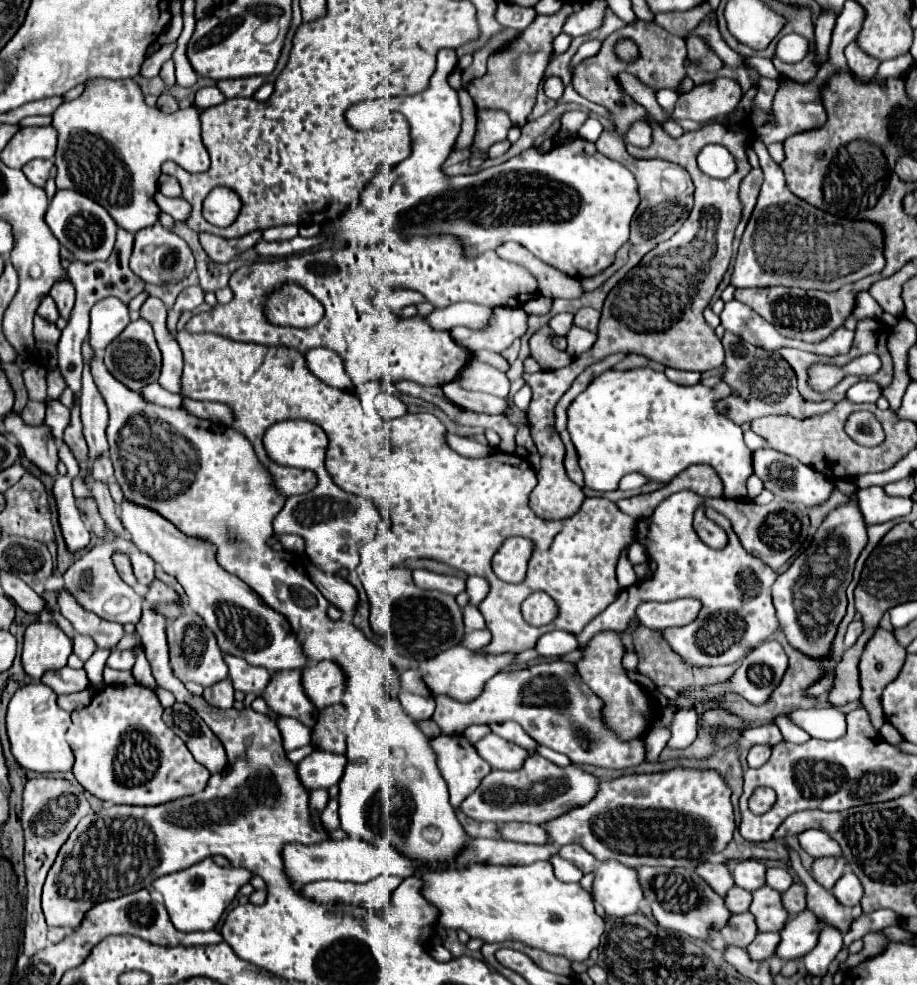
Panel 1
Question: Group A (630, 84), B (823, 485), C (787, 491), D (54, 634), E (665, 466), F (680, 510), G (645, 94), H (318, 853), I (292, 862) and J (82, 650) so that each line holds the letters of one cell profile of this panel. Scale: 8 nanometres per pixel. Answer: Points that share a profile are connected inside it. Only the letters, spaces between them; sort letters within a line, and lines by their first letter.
A G
B C
D
E
F
H I
J

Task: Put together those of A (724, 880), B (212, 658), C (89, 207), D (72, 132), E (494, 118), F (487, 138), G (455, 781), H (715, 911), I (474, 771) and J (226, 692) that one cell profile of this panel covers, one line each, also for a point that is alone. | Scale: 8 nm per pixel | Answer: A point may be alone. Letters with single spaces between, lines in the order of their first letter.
A
B
C
D
E F
G I
H
J

